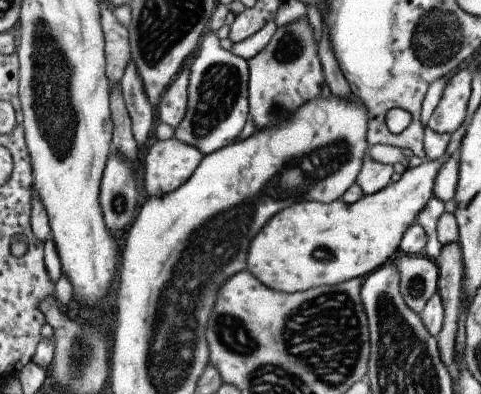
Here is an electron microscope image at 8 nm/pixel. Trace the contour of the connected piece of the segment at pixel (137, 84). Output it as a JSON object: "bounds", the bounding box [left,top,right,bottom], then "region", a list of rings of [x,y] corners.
{"bounds":[120,60,154,148],"region":[[[132,60],[128,62],[124,70],[124,76],[120,80],[120,90],[122,90],[122,98],[124,98],[124,104],[132,122],[132,136],[138,148],[142,148],[152,130],[154,112],[152,112],[152,104],[146,98],[142,78],[138,76],[138,70]]]}

